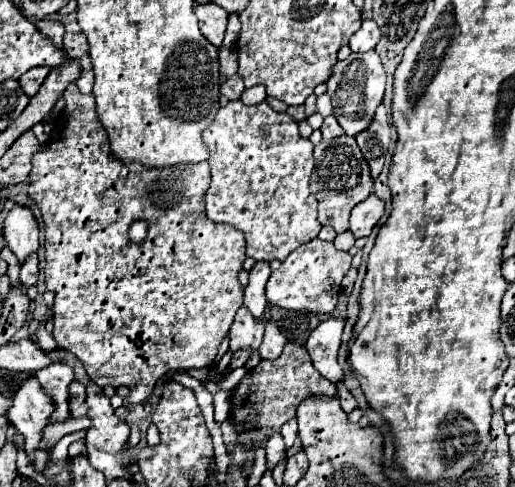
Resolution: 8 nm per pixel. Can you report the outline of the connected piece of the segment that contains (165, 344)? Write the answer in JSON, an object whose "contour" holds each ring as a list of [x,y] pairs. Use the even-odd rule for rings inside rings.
{"contour":[[[73,82],[73,84],[67,86],[63,98],[65,98],[65,108],[59,114],[59,118],[53,122],[49,142],[33,156],[33,170],[29,174],[29,188],[27,188],[27,194],[37,204],[37,208],[41,210],[43,224],[45,224],[45,286],[47,286],[47,290],[51,290],[55,294],[53,338],[65,350],[73,352],[83,362],[89,378],[97,386],[103,388],[103,386],[111,384],[113,388],[117,388],[117,386],[125,384],[131,390],[127,400],[139,404],[139,402],[143,402],[151,396],[157,380],[163,378],[167,372],[171,372],[171,370],[189,370],[189,368],[205,368],[205,366],[213,364],[213,358],[217,356],[219,344],[231,328],[235,312],[243,306],[243,288],[241,288],[237,276],[243,270],[243,262],[247,258],[245,256],[245,238],[233,226],[211,222],[205,214],[205,190],[207,190],[209,178],[211,178],[207,162],[199,162],[195,166],[179,164],[179,166],[165,166],[165,168],[147,168],[147,166],[137,164],[137,162],[125,164],[125,162],[117,160],[111,152],[109,136],[107,136],[105,128],[101,126],[101,122],[97,118],[97,112],[95,112],[95,96],[93,94],[89,94],[89,96],[81,94],[77,84]],[[167,192],[179,192],[181,198],[177,202],[169,202],[169,204],[159,206],[157,200],[161,202]],[[137,220],[147,222],[147,236],[145,236],[143,242],[131,242],[129,234],[127,234],[131,224],[137,222]]]}

